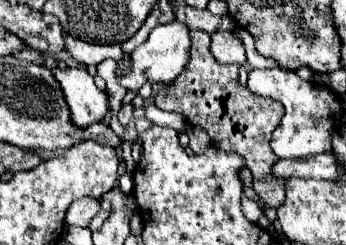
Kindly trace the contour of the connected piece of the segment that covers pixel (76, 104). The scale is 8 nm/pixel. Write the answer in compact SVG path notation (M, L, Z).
M70 67L66 71L54 69L64 99L70 107L70 121L78 129L86 129L92 123L98 123L108 111L108 93L100 91L86 69Z

